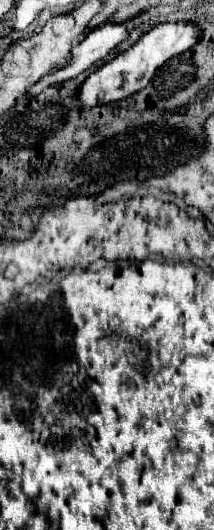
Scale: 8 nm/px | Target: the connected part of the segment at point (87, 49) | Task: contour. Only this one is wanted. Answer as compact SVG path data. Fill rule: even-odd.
M104 24L92 30L82 42L78 42L78 46L74 46L74 50L70 50L70 60L66 62L66 66L58 66L58 70L52 70L50 74L46 74L46 78L42 78L42 82L38 82L38 86L30 90L30 96L38 96L44 88L52 84L60 84L64 80L76 78L88 66L92 66L94 62L110 54L112 48L120 44L122 40L126 40L128 36L130 34L124 24Z

